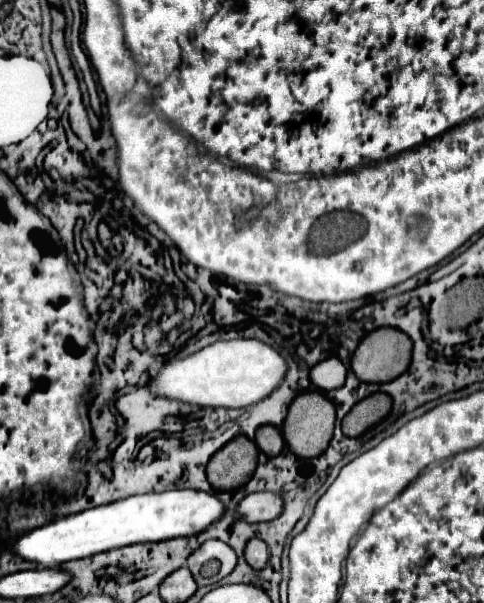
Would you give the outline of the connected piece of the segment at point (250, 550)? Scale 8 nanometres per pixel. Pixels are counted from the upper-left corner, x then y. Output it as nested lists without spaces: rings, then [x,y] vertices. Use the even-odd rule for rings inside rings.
[[[252,538],[252,542],[246,544],[244,558],[254,570],[262,570],[262,568],[266,568],[266,564],[270,560],[270,550],[260,538]]]

